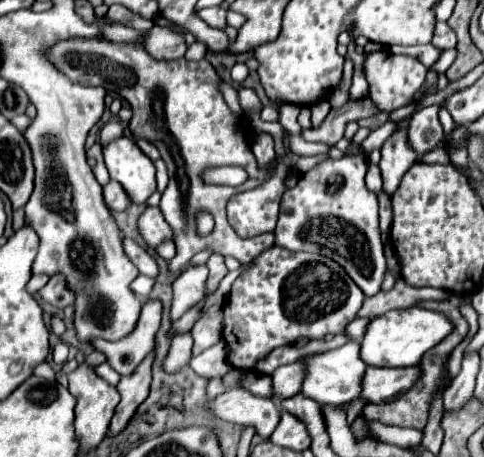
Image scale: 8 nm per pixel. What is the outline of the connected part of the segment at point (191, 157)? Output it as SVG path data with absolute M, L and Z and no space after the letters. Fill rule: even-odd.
M104 39L62 41L50 49L48 57L74 83L104 85L106 89L112 89L120 97L124 97L134 111L134 117L130 121L130 131L134 133L134 137L148 139L158 147L170 175L170 183L162 193L160 209L166 223L172 227L176 243L176 257L168 261L168 271L172 275L178 275L184 265L188 265L192 255L206 247L212 247L214 253L230 255L238 261L240 255L232 253L242 253L242 263L250 263L262 251L274 245L274 233L242 239L234 235L234 229L230 227L230 223L226 223L228 199L250 187L258 187L258 183L268 177L270 165L258 169L256 157L246 145L244 128L240 127L238 117L230 113L220 91L220 77L208 61L156 61L150 59L140 45L118 45ZM218 165L240 165L248 173L246 183L242 183L240 187L206 185L200 177L202 171ZM198 211L212 213L216 225L210 235L196 233Z

